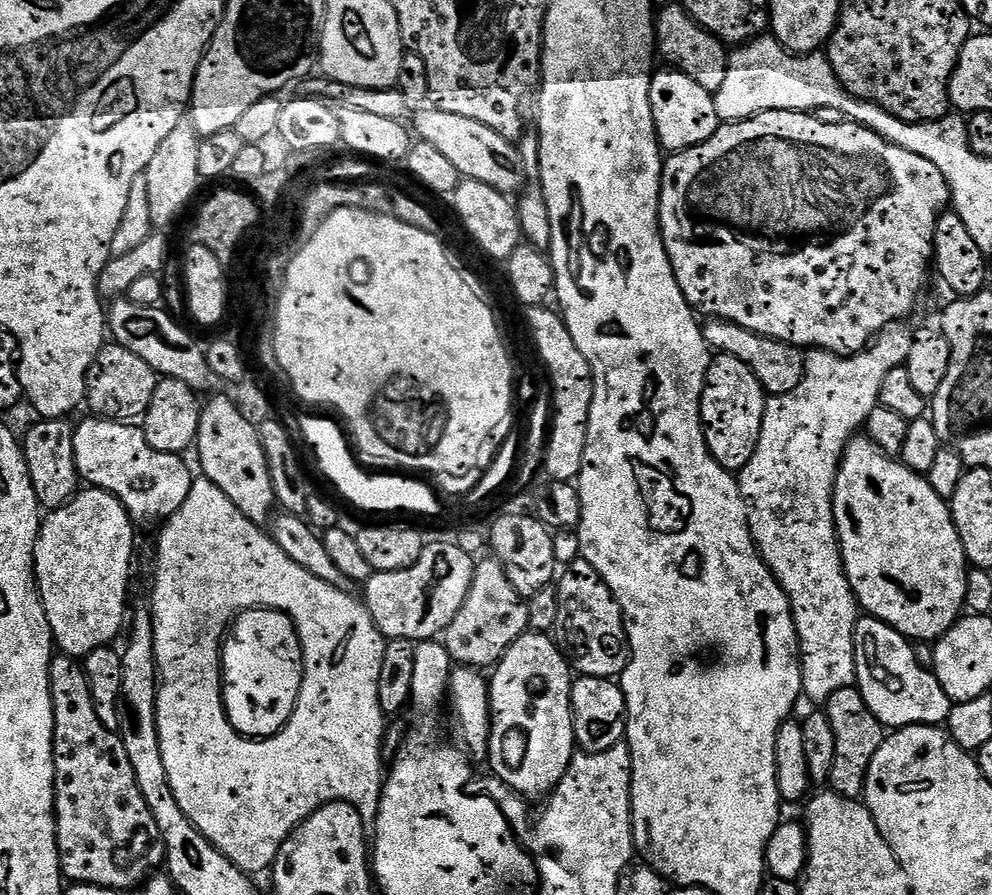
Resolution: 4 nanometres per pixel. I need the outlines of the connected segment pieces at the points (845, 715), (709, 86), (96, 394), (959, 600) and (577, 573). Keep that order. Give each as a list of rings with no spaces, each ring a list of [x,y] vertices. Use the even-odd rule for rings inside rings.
[[[855,686],[838,690],[838,694],[834,694],[828,700],[826,711],[830,718],[830,726],[834,729],[834,770],[830,770],[828,784],[831,791],[840,796],[860,800],[864,795],[870,762],[874,762],[874,754],[878,754],[882,746],[886,729],[874,714],[874,710],[866,706],[866,698],[862,698],[859,688]]]
[[[683,3],[668,4],[659,9],[656,16],[656,52],[664,55],[663,63],[676,68],[682,74],[690,74],[698,86],[715,94],[722,90],[722,82],[726,79],[729,49],[723,40],[710,34],[684,9]]]
[[[115,342],[105,343],[94,358],[86,378],[84,394],[87,407],[92,407],[91,411],[97,417],[127,422],[139,421],[150,406],[150,398],[154,398],[157,379],[158,373],[146,362],[142,362],[138,354],[130,354],[130,350]]]
[[[860,434],[849,440],[848,447],[844,450],[844,457],[836,475],[836,489],[832,495],[832,505],[836,519],[836,535],[840,537],[840,553],[844,559],[844,569],[861,609],[867,615],[886,622],[912,642],[917,642],[916,640],[935,642],[944,636],[946,630],[950,630],[950,626],[954,626],[965,611],[966,578],[970,571],[970,565],[962,550],[962,538],[958,538],[958,530],[954,526],[949,501],[941,498],[934,490],[934,486],[930,486],[927,475],[910,470],[906,465],[901,464],[899,459],[887,456],[874,441],[868,439],[867,435]]]
[[[576,558],[565,572],[563,569],[555,590],[558,594],[558,618],[554,639],[573,673],[594,678],[619,678],[628,664],[628,635],[622,610],[598,570],[583,558]]]

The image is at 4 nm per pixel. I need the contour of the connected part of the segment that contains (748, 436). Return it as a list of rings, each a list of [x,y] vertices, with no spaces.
[[[719,354],[711,357],[704,383],[704,393],[700,403],[700,417],[704,423],[704,437],[708,443],[710,454],[728,472],[736,474],[740,469],[750,462],[750,458],[756,449],[758,438],[762,434],[762,418],[764,417],[764,405],[766,393],[763,386],[758,382],[754,370],[746,366],[746,362],[738,362],[733,356],[721,356]]]

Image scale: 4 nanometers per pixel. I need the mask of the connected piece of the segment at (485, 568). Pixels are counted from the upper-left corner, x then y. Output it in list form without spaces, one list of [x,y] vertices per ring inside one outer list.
[[[487,559],[475,565],[466,602],[462,602],[462,610],[454,614],[454,622],[450,622],[442,634],[442,642],[453,665],[477,670],[491,669],[504,657],[506,650],[510,650],[514,641],[529,631],[525,597],[514,590],[499,560]]]

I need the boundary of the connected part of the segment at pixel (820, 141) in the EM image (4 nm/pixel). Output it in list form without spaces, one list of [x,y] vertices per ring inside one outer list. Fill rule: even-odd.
[[[774,110],[773,112],[763,112],[757,116],[752,116],[748,120],[738,120],[735,122],[721,123],[720,129],[706,142],[698,146],[690,146],[681,152],[673,152],[664,161],[664,173],[660,183],[660,233],[664,239],[664,245],[670,258],[670,266],[674,270],[674,278],[686,298],[686,302],[692,308],[693,312],[704,318],[715,318],[725,320],[728,324],[737,324],[746,330],[750,330],[759,336],[769,336],[772,340],[780,340],[784,344],[793,344],[795,348],[801,350],[819,350],[822,352],[832,352],[836,356],[854,356],[858,352],[864,351],[877,336],[886,328],[899,325],[916,308],[916,303],[920,300],[920,295],[924,292],[924,287],[928,284],[928,271],[931,273],[934,268],[934,234],[941,216],[949,211],[952,192],[948,188],[946,178],[942,178],[942,170],[934,166],[934,162],[929,162],[927,158],[922,158],[922,154],[914,154],[910,150],[902,150],[902,146],[894,146],[886,142],[874,130],[863,128],[861,124],[851,122],[842,125],[827,125],[818,120],[812,114],[807,112],[791,112],[790,110]]]

